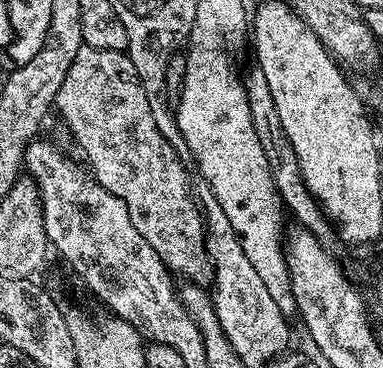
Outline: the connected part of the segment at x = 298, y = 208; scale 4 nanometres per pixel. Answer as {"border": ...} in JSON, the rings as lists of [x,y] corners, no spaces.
{"border":[[[253,65],[250,66],[247,75],[244,74],[243,82],[248,97],[248,108],[251,109],[252,121],[259,136],[259,143],[263,147],[263,153],[267,156],[268,168],[271,169],[272,180],[275,181],[277,194],[280,196],[284,208],[288,212],[291,211],[295,217],[294,222],[298,226],[308,229],[324,247],[332,248],[338,242],[336,228],[326,218],[317,199],[303,181],[298,158],[280,124],[279,113],[276,112],[275,101],[272,100],[271,89],[268,88],[267,77],[264,76],[261,69]]]}

